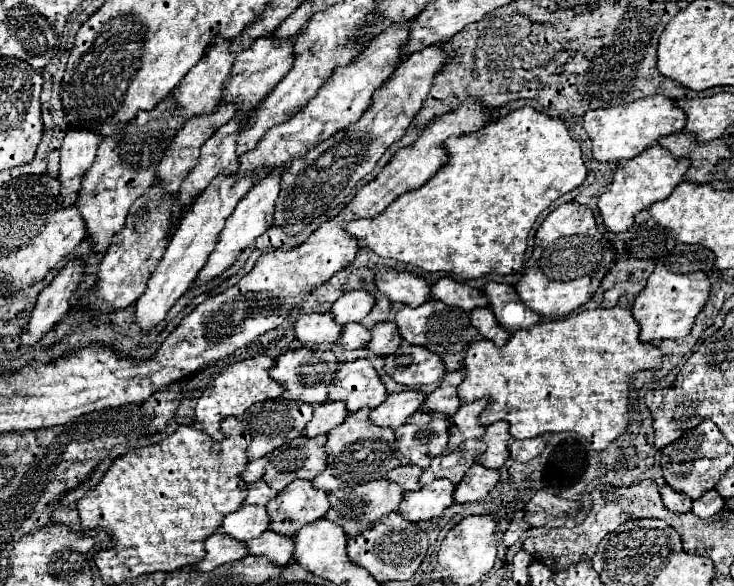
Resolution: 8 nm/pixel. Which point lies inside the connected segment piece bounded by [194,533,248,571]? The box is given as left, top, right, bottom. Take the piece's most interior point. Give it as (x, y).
(220, 549)

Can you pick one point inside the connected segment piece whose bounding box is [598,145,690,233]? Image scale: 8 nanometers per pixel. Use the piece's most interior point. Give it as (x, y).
(649, 177)

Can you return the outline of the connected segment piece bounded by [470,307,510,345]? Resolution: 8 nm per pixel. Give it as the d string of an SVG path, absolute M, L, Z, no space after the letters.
M488 307L472 309L470 311L470 323L474 323L474 327L478 329L480 335L494 341L494 345L506 345L508 343L510 333L498 325L494 313Z

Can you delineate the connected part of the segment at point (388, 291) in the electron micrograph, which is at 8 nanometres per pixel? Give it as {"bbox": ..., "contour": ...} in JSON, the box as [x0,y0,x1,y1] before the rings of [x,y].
{"bbox":[374,269,430,307],"contour":[[[382,269],[378,271],[374,283],[376,289],[390,301],[398,301],[410,307],[418,307],[426,299],[430,299],[430,285],[416,273]]]}

